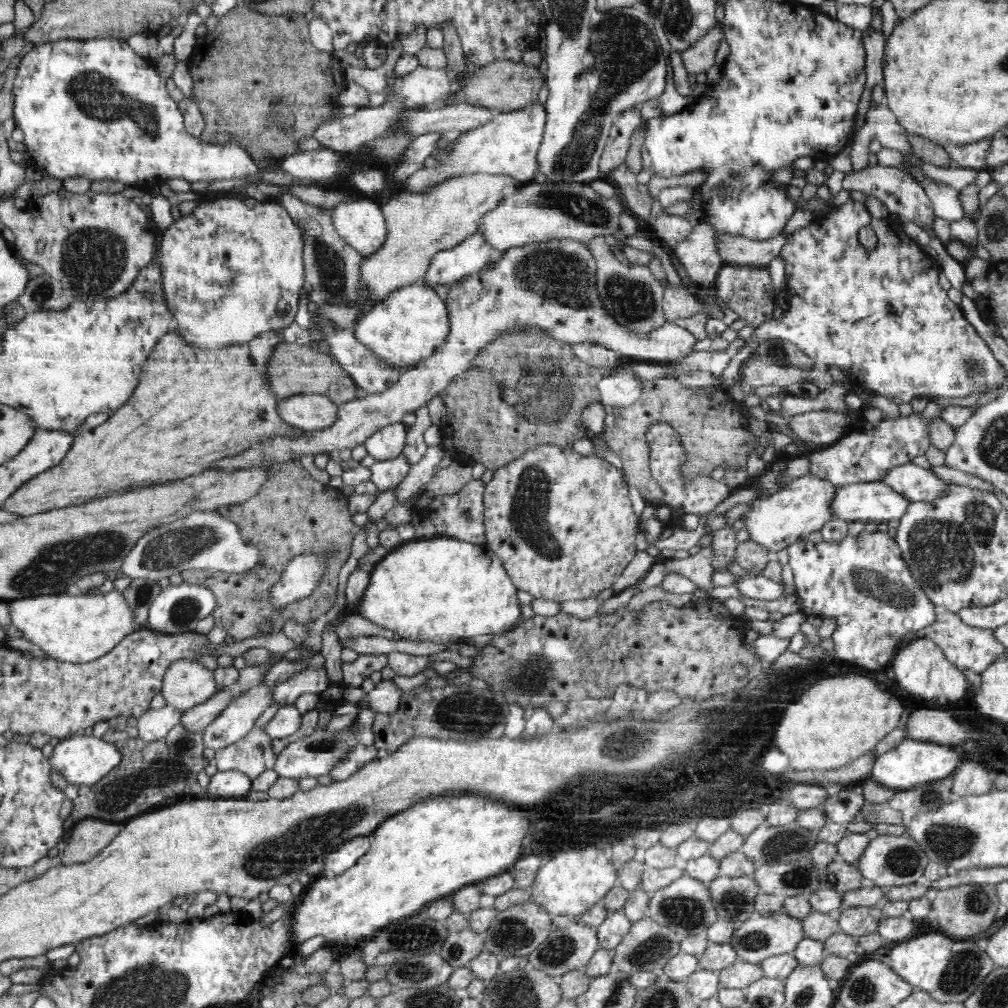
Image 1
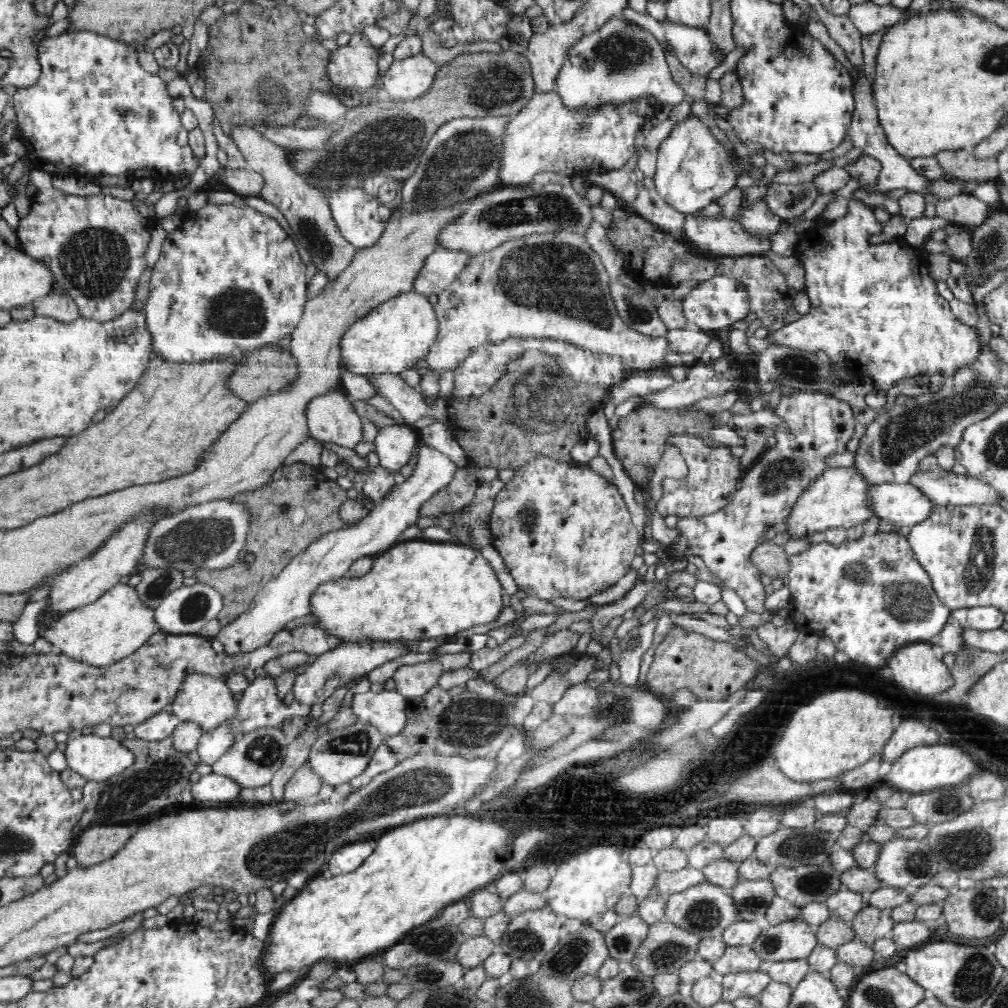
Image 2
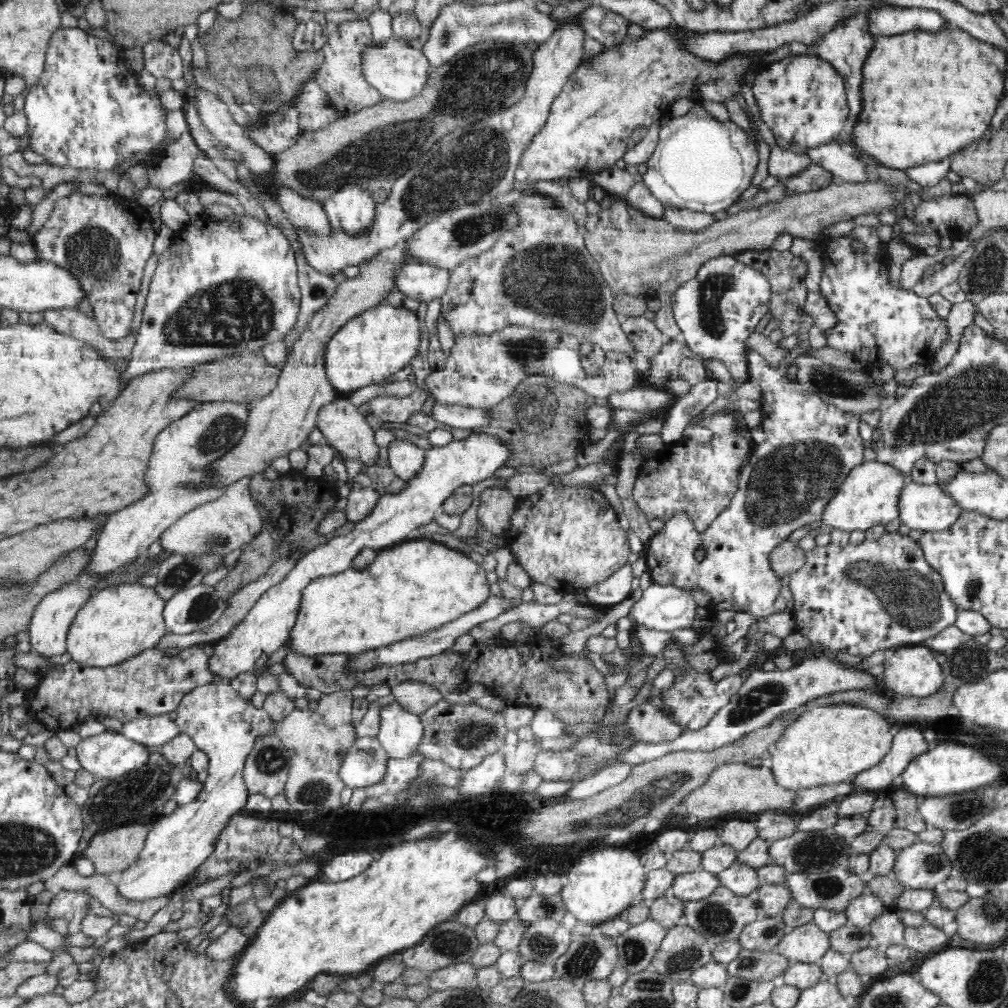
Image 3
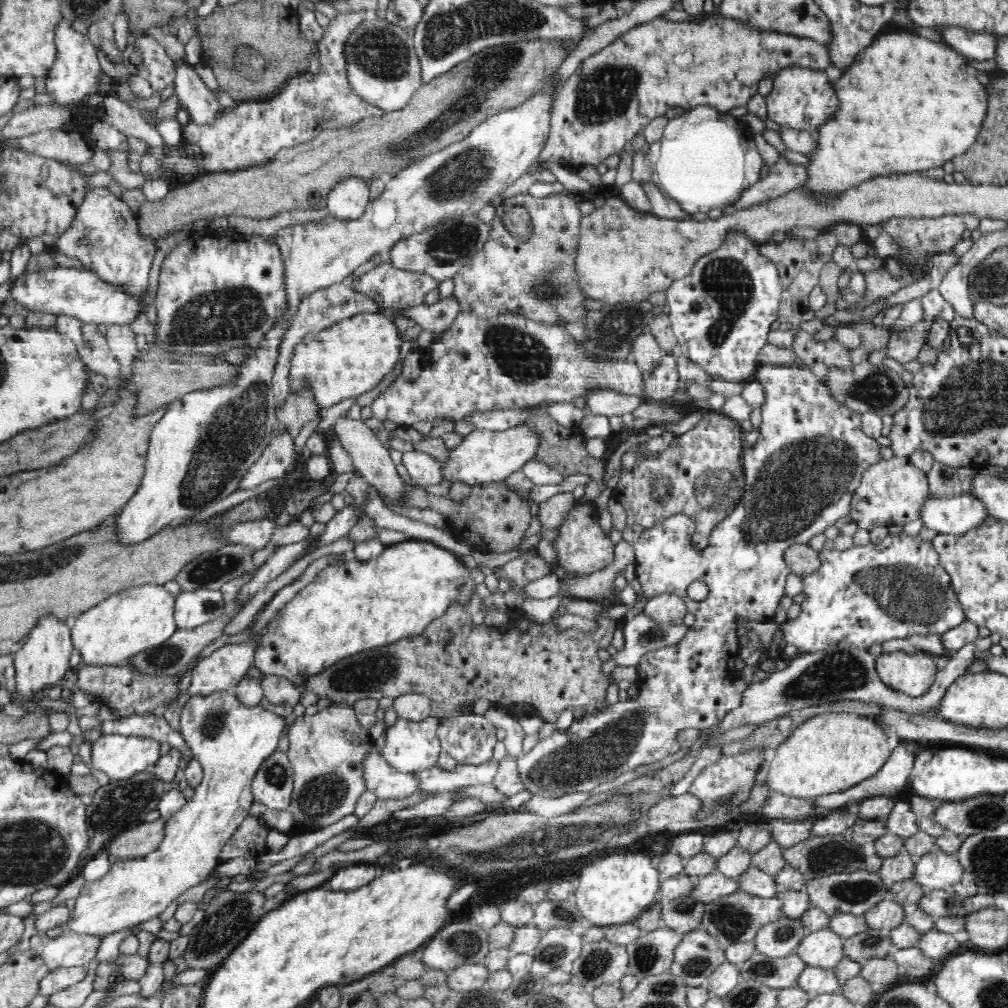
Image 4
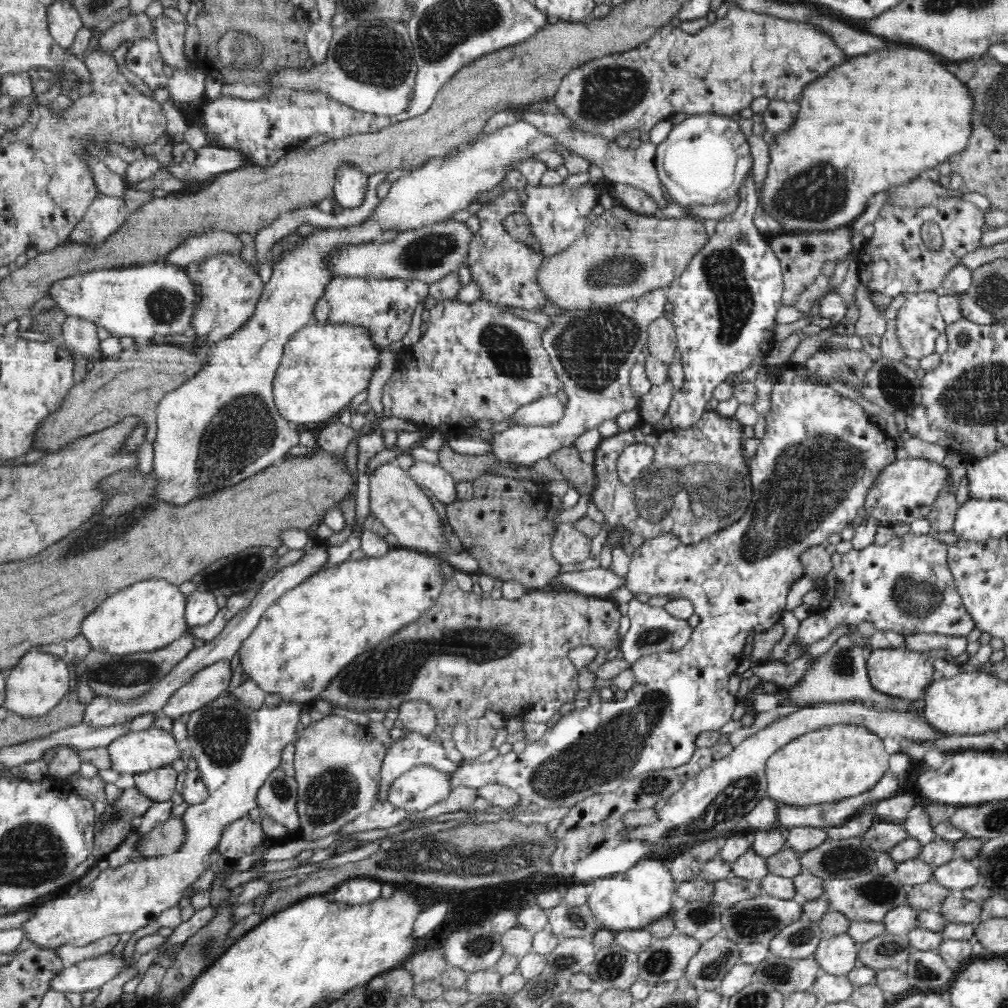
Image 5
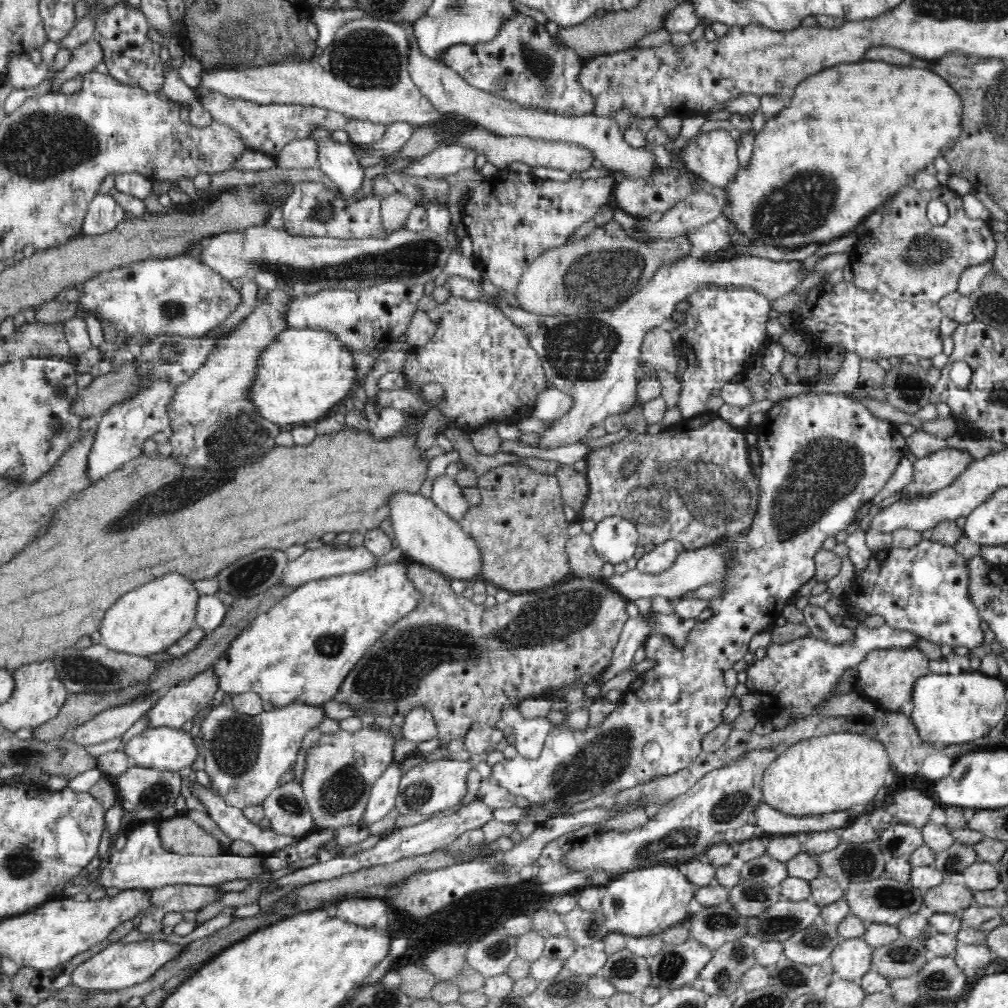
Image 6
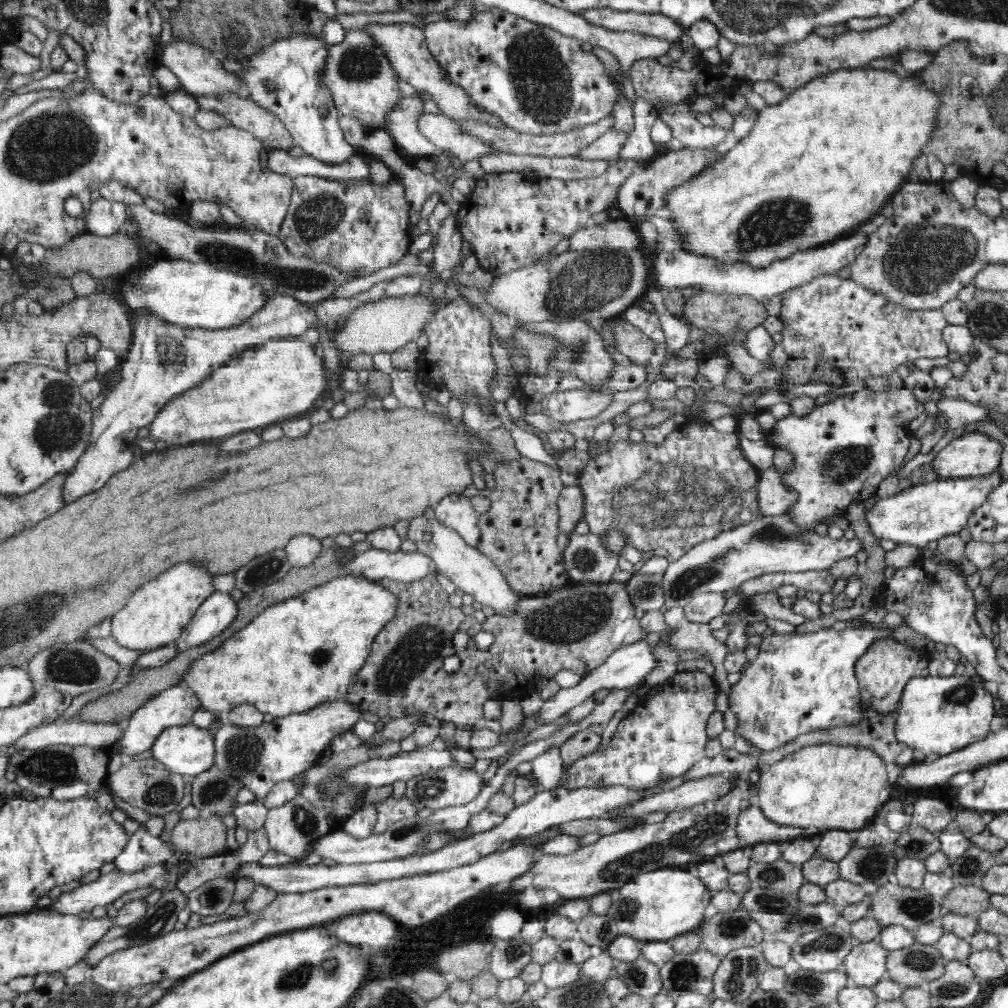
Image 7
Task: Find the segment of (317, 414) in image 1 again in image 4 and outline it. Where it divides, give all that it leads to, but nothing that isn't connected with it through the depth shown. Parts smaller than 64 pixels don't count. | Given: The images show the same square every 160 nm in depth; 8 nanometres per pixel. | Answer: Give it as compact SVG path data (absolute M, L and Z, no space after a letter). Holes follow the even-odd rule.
M350 416L338 417L334 426L335 440L337 440L344 450L350 455L353 460L355 468L359 474L364 476L366 482L373 486L380 498L386 502L400 502L404 506L404 502L401 498L401 490L403 489L404 480L397 473L397 466L394 465L392 459L390 459L390 453L388 448L384 448L384 444L380 442L380 438L374 434L370 426L366 426L362 420L352 420Z

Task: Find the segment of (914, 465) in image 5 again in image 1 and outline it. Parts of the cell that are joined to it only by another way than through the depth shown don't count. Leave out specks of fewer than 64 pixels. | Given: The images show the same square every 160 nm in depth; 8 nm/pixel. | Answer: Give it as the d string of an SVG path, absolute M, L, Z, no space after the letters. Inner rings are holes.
M804 475L784 482L772 494L756 497L749 502L748 512L742 516L747 538L763 546L772 556L795 540L807 538L811 532L821 530L828 519L832 519L829 500L836 488L815 476Z

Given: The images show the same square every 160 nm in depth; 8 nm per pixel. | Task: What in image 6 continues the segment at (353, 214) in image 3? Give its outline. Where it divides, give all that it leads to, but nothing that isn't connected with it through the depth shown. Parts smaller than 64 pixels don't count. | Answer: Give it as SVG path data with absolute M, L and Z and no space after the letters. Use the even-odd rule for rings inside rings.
M321 124L310 126L308 137L316 141L318 167L338 186L341 190L339 194L346 199L358 197L356 190L364 180L364 168L358 160L355 145L350 141L344 143L336 140L332 133Z

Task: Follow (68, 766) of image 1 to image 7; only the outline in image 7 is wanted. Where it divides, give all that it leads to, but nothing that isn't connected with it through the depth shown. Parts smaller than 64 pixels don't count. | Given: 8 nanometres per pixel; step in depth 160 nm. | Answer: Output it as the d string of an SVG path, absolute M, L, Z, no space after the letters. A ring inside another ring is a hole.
M192 723L165 728L153 741L152 754L168 771L180 775L198 776L216 766L212 733Z

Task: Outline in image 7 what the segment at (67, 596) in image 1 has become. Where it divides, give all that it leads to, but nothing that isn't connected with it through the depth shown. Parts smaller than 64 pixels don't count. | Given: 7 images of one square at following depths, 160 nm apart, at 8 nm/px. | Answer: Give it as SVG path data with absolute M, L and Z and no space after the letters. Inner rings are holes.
M176 564L176 568L166 570L156 580L134 591L128 602L112 616L111 635L120 646L130 650L152 650L172 644L182 636L200 605L217 591L212 580L215 575L200 568L200 564Z

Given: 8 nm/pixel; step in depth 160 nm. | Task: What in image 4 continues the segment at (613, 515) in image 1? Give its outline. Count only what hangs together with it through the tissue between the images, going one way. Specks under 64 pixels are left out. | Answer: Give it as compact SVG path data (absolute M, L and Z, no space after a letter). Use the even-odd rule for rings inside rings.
M586 500L580 504L574 503L572 508L566 512L564 520L556 528L556 538L551 541L554 558L550 563L558 572L568 572L572 576L584 577L595 575L603 571L616 559L614 542L600 526L600 513L596 510L594 501Z

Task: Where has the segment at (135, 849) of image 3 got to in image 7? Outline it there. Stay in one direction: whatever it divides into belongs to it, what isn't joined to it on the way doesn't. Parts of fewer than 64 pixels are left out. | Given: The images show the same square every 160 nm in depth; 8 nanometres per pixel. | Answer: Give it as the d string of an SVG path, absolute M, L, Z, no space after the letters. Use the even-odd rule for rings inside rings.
M201 815L192 820L181 820L172 830L171 843L182 852L213 857L227 849L227 827L217 816Z

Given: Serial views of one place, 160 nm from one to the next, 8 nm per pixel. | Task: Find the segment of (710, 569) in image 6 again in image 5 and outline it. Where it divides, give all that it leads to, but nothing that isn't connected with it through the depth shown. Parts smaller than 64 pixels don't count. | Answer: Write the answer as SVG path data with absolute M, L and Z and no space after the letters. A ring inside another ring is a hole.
M598 567L555 574L545 590L577 592L584 596L605 598L608 591L618 585L625 585L625 577L616 575L610 568Z

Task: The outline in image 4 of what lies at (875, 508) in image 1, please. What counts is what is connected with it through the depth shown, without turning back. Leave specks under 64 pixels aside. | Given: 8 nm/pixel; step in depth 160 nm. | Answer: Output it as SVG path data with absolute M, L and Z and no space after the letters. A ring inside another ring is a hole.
M929 492L919 506L922 526L936 530L939 535L960 535L981 523L986 516L983 504L970 494L937 497Z

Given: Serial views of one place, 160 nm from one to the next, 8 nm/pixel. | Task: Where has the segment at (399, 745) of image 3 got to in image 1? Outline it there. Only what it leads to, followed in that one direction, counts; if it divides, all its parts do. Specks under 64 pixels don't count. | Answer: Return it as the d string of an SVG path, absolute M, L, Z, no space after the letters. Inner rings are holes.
M381 679L370 692L364 692L361 688L349 688L345 692L345 701L364 709L370 707L372 711L391 713L397 709L402 693L393 679Z

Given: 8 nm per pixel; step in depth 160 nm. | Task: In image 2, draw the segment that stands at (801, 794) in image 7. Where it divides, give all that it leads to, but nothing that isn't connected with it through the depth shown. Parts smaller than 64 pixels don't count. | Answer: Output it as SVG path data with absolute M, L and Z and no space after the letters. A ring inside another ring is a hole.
M862 690L822 692L810 702L798 706L782 732L772 757L786 777L811 782L842 776L881 753L894 732L894 712L882 708L872 694Z

